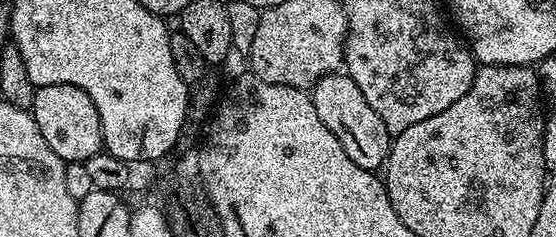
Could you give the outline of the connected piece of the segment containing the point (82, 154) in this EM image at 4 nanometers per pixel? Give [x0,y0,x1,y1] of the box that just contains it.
[29,85,104,163]

